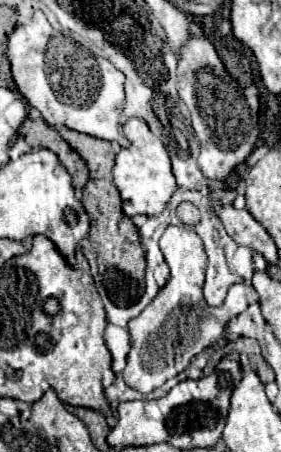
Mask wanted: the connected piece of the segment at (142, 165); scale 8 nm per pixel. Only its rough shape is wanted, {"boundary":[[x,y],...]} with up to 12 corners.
{"boundary":[[124,125],[114,185],[128,217],[160,215],[176,191],[162,141]]}

